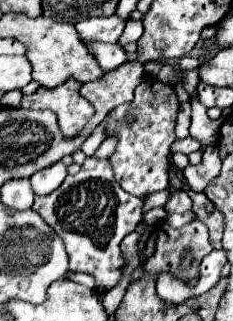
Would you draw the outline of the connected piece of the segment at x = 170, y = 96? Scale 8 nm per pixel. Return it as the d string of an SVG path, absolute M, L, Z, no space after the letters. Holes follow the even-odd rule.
M143 77L135 89L133 103L119 105L107 115L105 119L107 137L115 135L119 139L115 153L109 157L109 163L113 167L117 183L127 193L133 193L135 197L147 197L149 193L163 191L167 187L169 153L171 153L169 149L175 141L173 127L175 127L177 111L179 111L179 101L173 85L163 83L157 77ZM125 115L133 115L135 121L131 125L123 125L121 119Z

